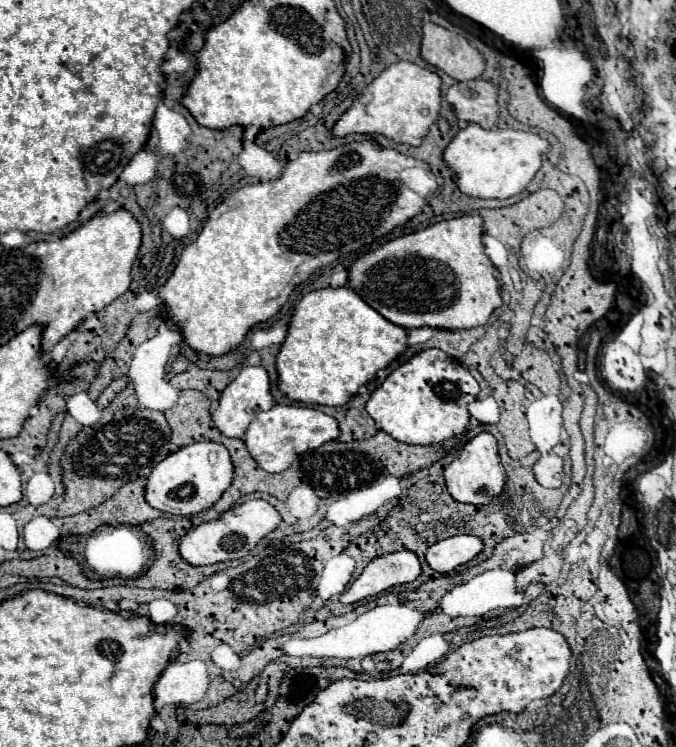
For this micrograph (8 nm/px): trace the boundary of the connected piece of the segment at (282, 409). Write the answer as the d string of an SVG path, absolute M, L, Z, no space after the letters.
M274 405L270 411L258 413L250 423L244 443L254 457L254 461L268 473L280 473L288 469L300 453L316 449L338 437L338 423L334 417L312 409L312 407L294 407L294 405Z

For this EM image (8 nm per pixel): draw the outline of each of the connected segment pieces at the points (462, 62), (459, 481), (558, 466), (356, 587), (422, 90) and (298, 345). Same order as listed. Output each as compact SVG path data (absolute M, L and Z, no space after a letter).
M434 23L422 27L420 57L456 81L476 79L484 71L482 55L462 35Z
M478 433L474 439L470 439L462 447L462 451L454 457L454 461L444 469L444 479L446 479L448 493L460 503L486 505L496 495L500 495L500 491L504 487L504 481L506 481L506 473L504 473L504 467L500 465L500 457L498 457L498 447L496 447L494 435Z
M542 455L532 471L534 471L534 477L536 481L542 485L542 487L550 487L550 489L556 489L562 485L562 477L564 477L564 461L558 457L558 455Z
M398 551L376 557L364 567L360 577L352 583L352 587L340 595L340 603L350 605L362 601L394 585L410 583L418 575L420 575L420 561L412 551Z
M398 61L384 69L352 103L352 107L338 117L332 127L332 137L340 139L352 133L358 135L384 135L396 143L418 147L436 121L440 111L440 83L438 73L418 67L408 61Z
M348 287L306 293L276 357L278 389L306 405L346 405L350 397L406 349L406 329L386 321Z

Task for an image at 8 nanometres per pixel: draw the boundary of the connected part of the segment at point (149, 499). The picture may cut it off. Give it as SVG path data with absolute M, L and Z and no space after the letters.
M192 443L160 461L146 483L146 503L168 515L196 515L214 505L234 477L230 453L218 443Z

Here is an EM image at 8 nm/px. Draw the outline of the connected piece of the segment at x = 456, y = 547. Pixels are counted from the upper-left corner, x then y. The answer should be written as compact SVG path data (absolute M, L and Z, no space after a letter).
M454 535L440 539L426 549L426 563L438 573L450 573L468 563L482 551L482 541L472 535Z

